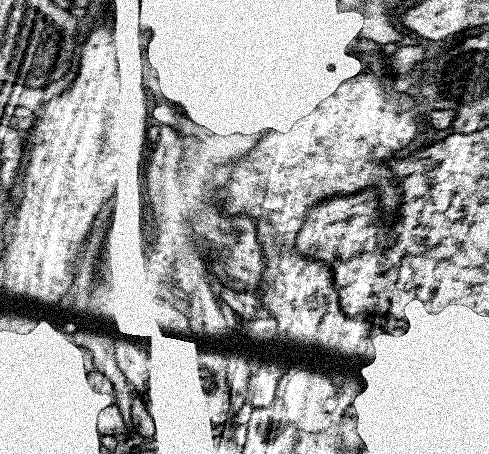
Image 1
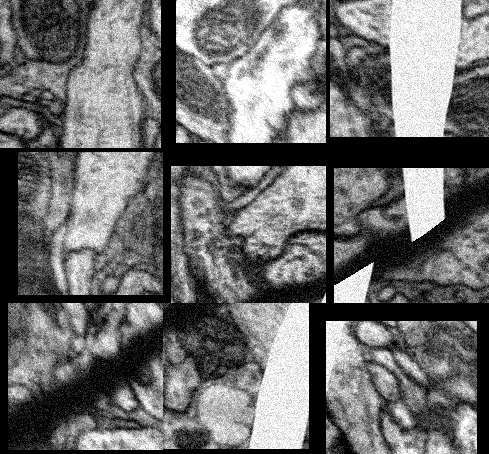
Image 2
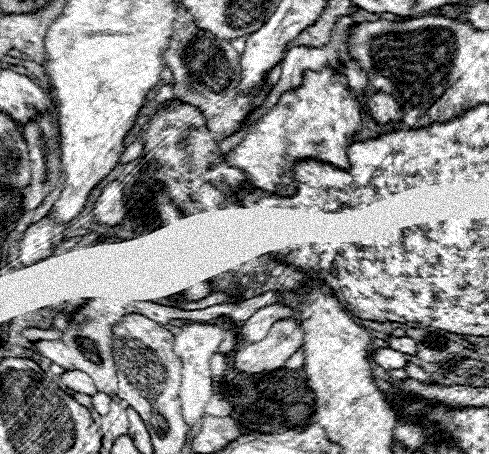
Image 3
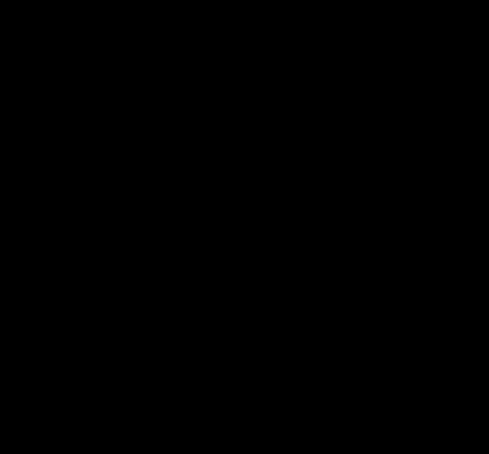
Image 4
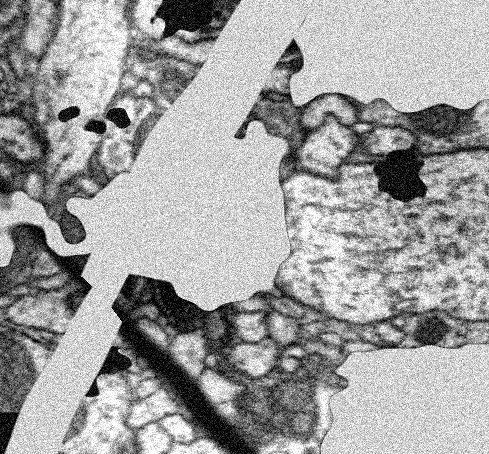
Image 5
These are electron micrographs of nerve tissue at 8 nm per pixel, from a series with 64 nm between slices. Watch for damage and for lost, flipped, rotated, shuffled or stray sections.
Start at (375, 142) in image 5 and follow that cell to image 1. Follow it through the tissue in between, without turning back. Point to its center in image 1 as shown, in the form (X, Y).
(439, 119)

